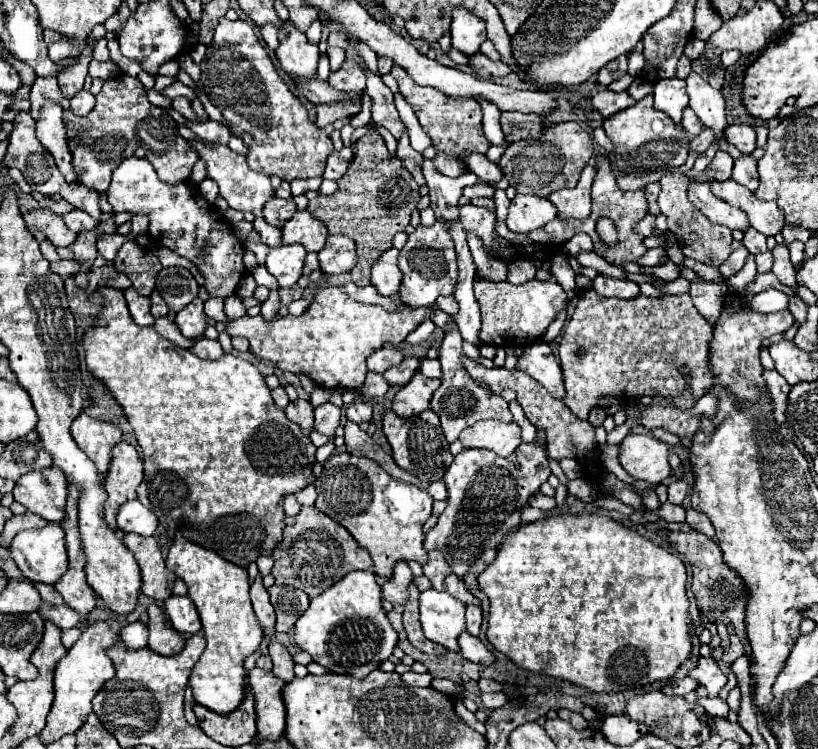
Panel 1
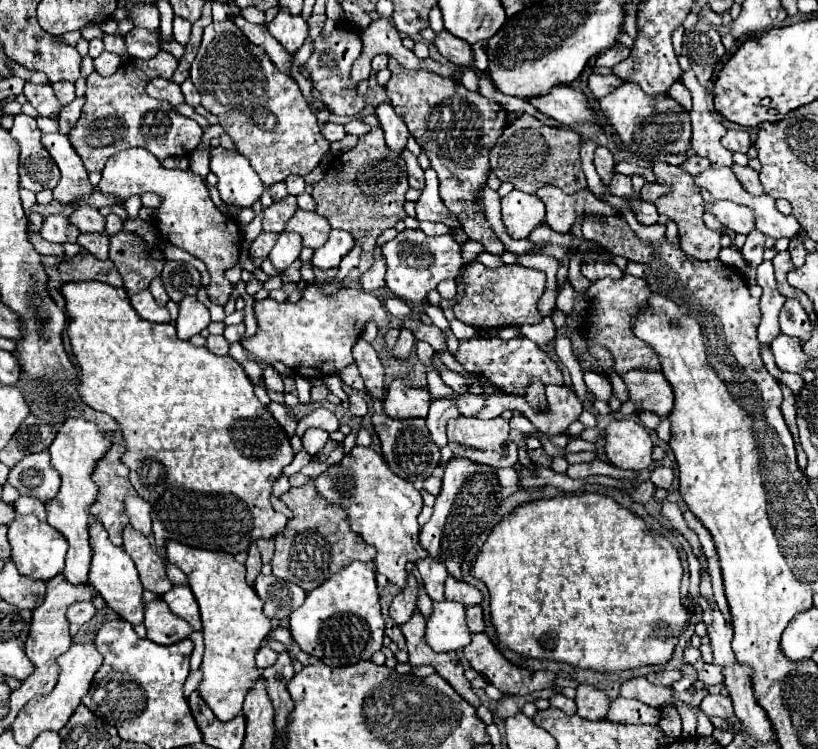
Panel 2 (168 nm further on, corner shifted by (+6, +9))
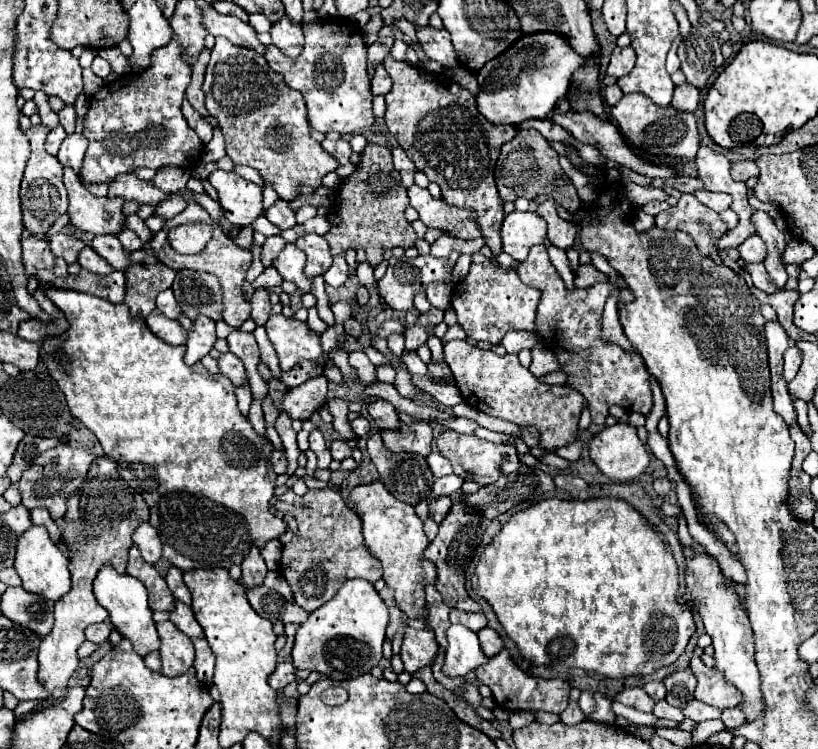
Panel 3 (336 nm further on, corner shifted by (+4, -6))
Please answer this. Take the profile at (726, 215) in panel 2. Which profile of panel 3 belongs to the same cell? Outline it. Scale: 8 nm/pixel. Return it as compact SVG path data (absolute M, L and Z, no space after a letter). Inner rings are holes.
M751 236L747 238L739 248L739 254L745 262L753 264L753 262L763 262L765 260L765 242L759 236Z

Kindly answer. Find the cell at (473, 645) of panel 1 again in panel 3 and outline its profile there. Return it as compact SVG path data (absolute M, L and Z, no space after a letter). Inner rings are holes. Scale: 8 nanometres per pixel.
M503 650L501 654L497 654L495 658L491 658L487 664L483 664L481 668L475 670L477 678L481 684L489 686L493 692L493 698L497 700L497 704L501 708L509 708L509 710L545 710L545 712L553 712L553 714L561 714L567 708L569 702L569 682L565 680L547 680L547 678L533 678L529 674L525 674L513 660L511 654L507 650Z

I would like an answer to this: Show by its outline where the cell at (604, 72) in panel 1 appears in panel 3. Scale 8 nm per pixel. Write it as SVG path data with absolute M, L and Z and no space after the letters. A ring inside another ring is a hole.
M631 46L627 48L615 48L613 54L611 54L611 62L607 66L607 74L611 76L625 76L627 72L631 72L635 66L635 52Z

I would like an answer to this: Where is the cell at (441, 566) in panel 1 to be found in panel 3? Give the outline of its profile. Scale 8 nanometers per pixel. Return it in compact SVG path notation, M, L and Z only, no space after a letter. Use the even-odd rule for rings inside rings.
M427 586L425 588L427 592L427 610L429 610L429 616L427 616L427 628L435 632L435 640L441 648L445 648L447 644L447 638L445 638L445 630L449 628L449 606L443 602L441 594L437 592L435 586Z

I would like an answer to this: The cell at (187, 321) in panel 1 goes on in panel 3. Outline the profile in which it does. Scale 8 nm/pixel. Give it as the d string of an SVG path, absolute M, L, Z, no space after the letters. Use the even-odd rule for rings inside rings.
M199 316L193 322L193 330L189 332L189 342L187 342L187 354L185 354L185 364L193 366L199 362L203 356L207 356L215 344L215 322L207 316Z

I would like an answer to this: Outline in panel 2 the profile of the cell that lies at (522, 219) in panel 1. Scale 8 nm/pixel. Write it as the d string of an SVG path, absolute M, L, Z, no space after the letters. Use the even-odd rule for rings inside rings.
M513 189L509 195L501 197L503 225L513 239L525 239L529 233L543 223L545 205L537 195Z

